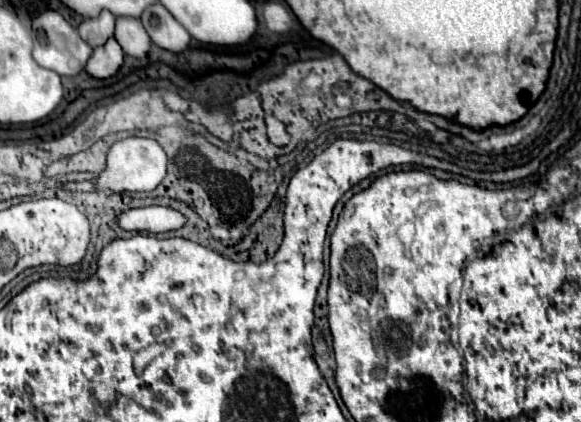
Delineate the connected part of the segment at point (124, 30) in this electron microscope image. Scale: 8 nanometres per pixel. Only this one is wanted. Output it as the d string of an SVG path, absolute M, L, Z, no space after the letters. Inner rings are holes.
M115 18L115 38L123 52L135 58L143 58L151 48L151 38L139 18Z

